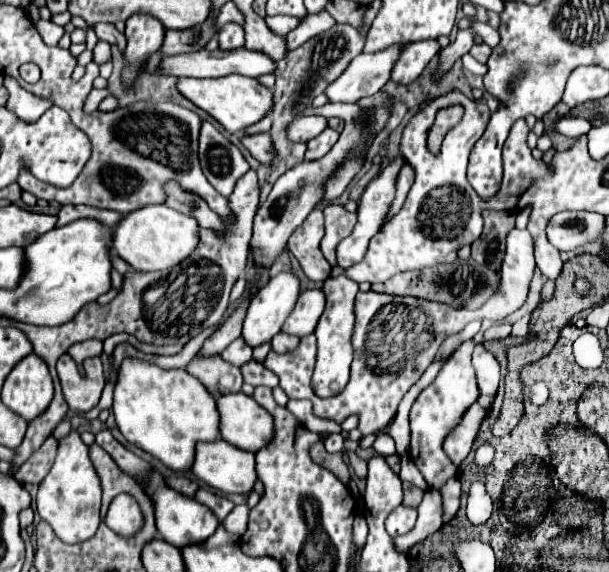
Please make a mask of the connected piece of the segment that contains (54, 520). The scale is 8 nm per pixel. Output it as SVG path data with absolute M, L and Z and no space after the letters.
M76 431L58 439L58 455L50 473L40 483L36 509L64 543L80 543L96 533L100 525L100 479L92 469L88 447Z

